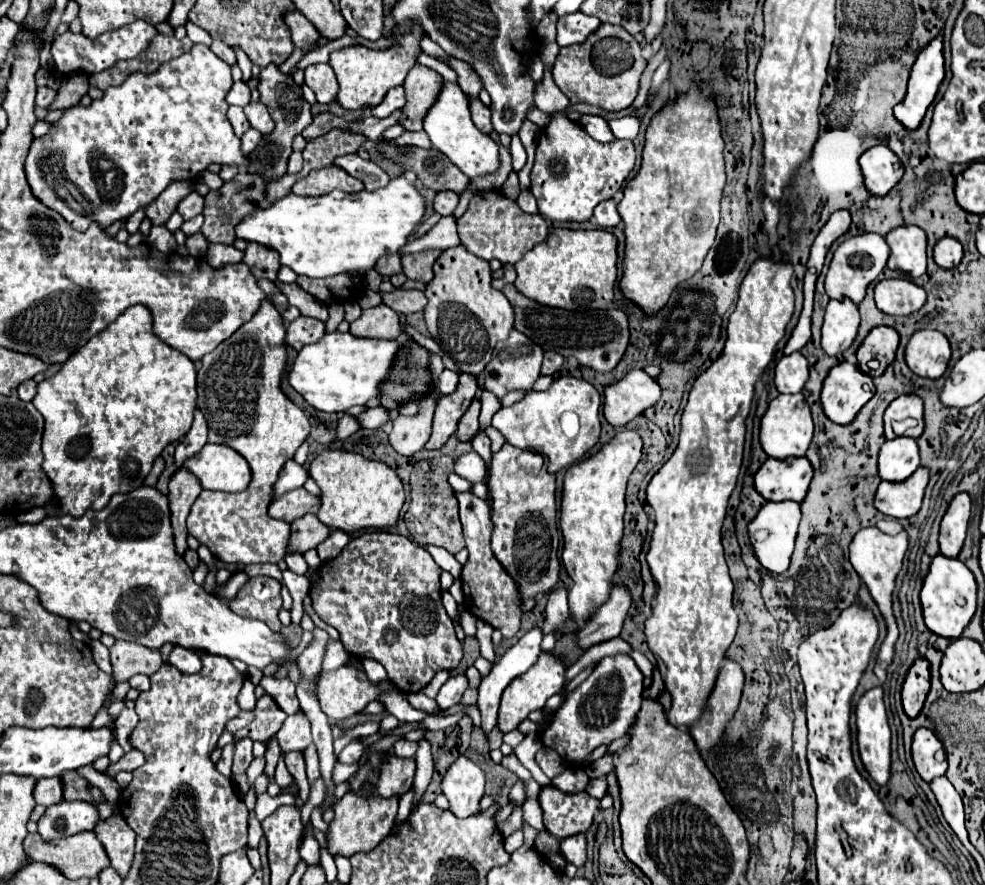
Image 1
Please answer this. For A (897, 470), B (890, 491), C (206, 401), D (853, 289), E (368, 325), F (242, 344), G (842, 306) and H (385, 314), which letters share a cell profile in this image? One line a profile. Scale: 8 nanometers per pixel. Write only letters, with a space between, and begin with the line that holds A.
A
B
C F
D
E H
G

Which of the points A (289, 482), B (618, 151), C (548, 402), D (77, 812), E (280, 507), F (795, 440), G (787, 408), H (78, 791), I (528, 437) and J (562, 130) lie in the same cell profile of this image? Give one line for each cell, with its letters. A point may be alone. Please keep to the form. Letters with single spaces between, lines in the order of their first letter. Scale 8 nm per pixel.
A
B J
C I
D
E
F G
H

